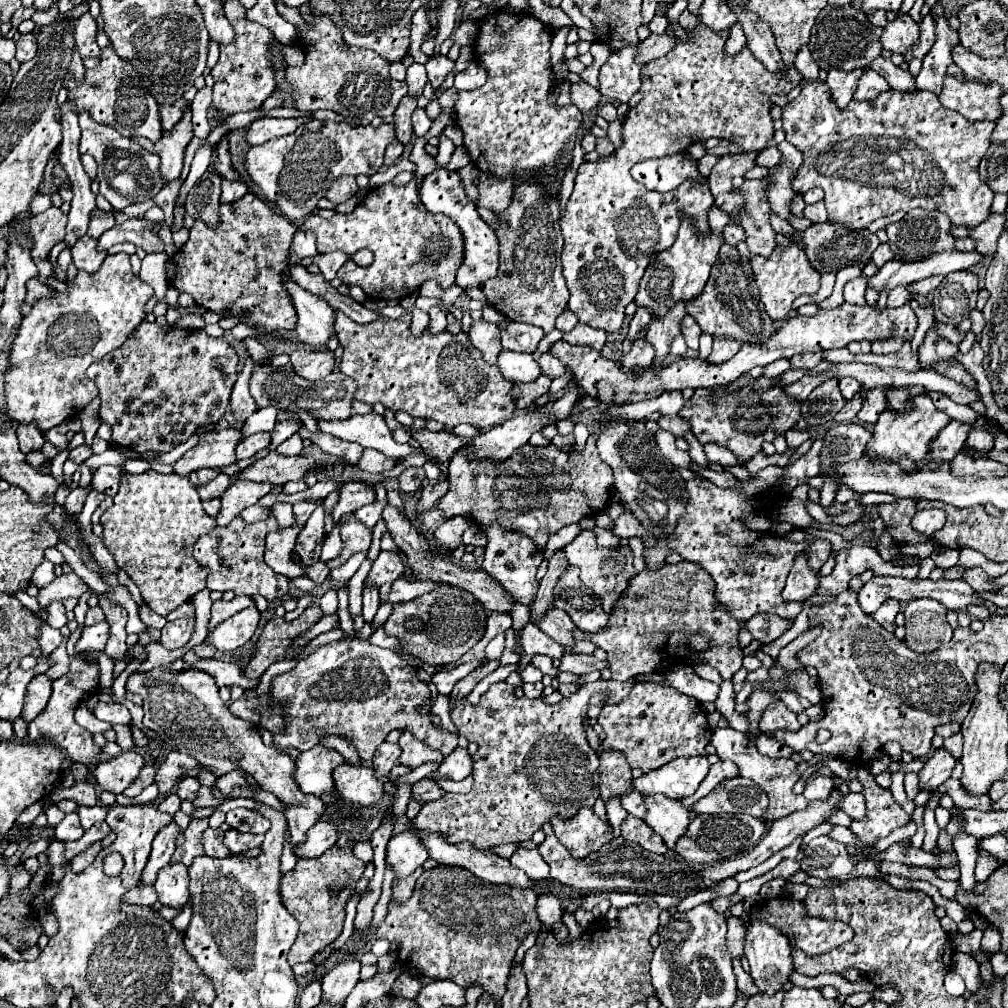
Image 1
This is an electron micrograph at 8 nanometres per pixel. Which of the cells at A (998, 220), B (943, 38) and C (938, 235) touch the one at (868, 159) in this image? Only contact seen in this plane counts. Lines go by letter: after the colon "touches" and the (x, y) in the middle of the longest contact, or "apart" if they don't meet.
A: touches (980, 223)
B: touches (927, 91)
C: touches (933, 210)

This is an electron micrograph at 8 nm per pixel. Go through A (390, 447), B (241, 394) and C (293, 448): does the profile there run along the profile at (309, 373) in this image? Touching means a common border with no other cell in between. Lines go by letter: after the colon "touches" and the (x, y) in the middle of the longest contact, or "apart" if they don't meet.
A: apart
B: apart
C: apart

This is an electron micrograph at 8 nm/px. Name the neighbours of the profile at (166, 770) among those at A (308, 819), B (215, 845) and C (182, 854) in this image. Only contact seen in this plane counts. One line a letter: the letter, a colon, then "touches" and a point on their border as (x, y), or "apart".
A: touches (188, 755)
B: apart
C: apart

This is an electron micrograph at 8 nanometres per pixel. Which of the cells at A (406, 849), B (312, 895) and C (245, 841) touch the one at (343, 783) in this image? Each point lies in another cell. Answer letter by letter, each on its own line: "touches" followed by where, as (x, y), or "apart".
A: apart
B: apart
C: apart

